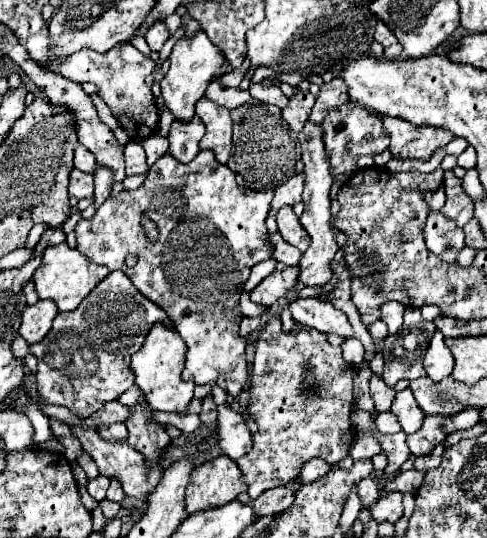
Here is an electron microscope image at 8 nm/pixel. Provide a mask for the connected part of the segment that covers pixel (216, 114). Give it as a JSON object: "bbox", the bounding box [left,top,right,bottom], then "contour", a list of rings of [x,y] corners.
{"bbox":[195,98,231,164],"contour":[[[201,98],[197,102],[195,114],[205,124],[207,132],[201,140],[201,150],[211,150],[219,164],[227,164],[231,152],[231,116],[229,110],[211,102],[209,98]]]}

